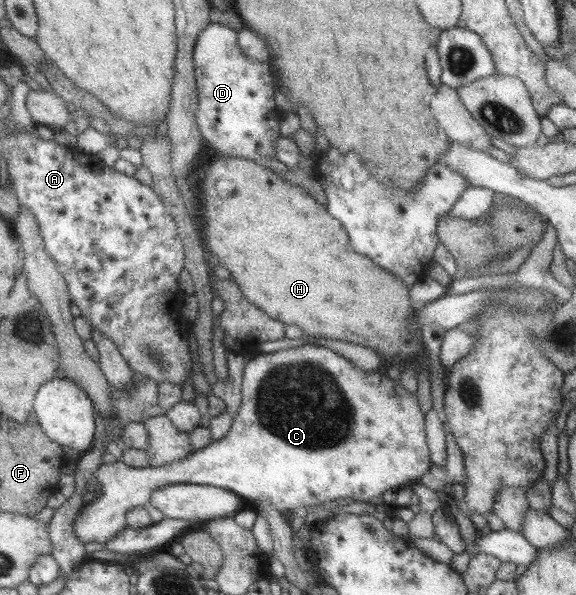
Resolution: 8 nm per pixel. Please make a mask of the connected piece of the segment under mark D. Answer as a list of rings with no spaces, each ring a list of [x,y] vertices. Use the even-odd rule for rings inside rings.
[[[209,22],[197,35],[192,58],[197,89],[194,120],[204,146],[219,155],[261,163],[265,157],[275,158],[273,144],[280,136],[278,123],[283,112],[273,101],[277,86],[271,66],[247,60],[237,46],[237,33],[225,24]]]

